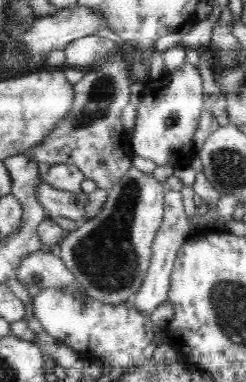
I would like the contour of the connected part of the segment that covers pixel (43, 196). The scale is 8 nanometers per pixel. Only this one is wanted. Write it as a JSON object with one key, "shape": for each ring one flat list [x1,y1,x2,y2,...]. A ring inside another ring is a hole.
{"shape":[[42,181,35,190,37,200,41,203,49,218,63,216,74,220,78,224,85,221,87,214,87,193,59,190]]}

